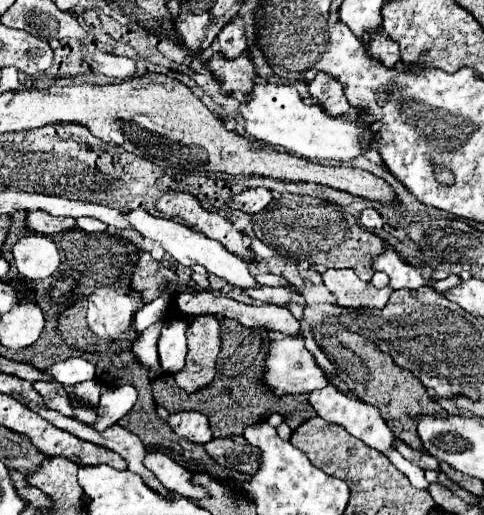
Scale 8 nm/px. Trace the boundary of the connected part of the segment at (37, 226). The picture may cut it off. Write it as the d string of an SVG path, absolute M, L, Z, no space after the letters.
M30 211L26 215L26 227L34 233L44 233L44 235L52 235L52 233L60 233L60 231L68 231L74 229L74 219L70 217L52 217L44 211Z

